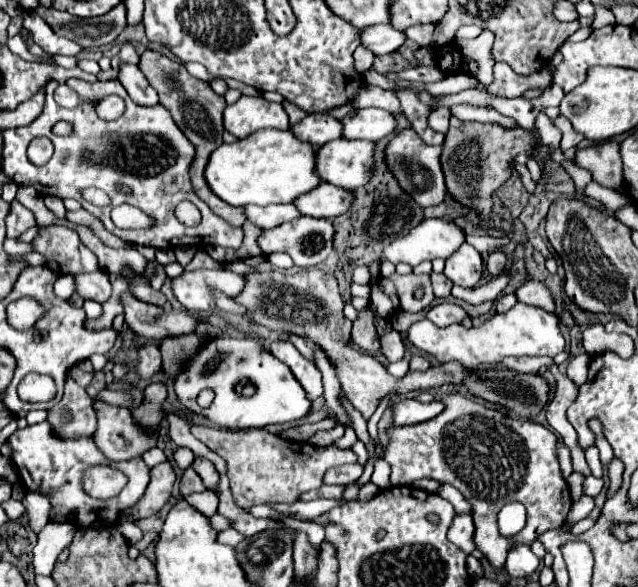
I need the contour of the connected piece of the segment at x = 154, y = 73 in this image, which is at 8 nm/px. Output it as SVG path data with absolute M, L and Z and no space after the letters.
M145 50L141 54L141 62L139 62L139 68L141 72L145 74L145 78L149 80L149 84L157 90L159 94L159 102L171 112L175 124L179 126L179 130L187 136L187 140L195 146L195 158L191 162L191 168L189 168L189 176L191 176L191 184L193 184L193 190L195 194L217 214L221 216L225 222L229 222L231 226L243 226L245 222L245 214L241 214L243 208L233 208L225 202L221 202L211 190L209 186L205 186L205 178L203 178L203 170L205 170L205 162L209 160L209 154L223 144L223 108L225 108L225 98L215 94L211 90L211 86L203 80L197 80L193 78L185 66L177 60L171 60L167 58L165 54L161 52L155 52L155 50Z

